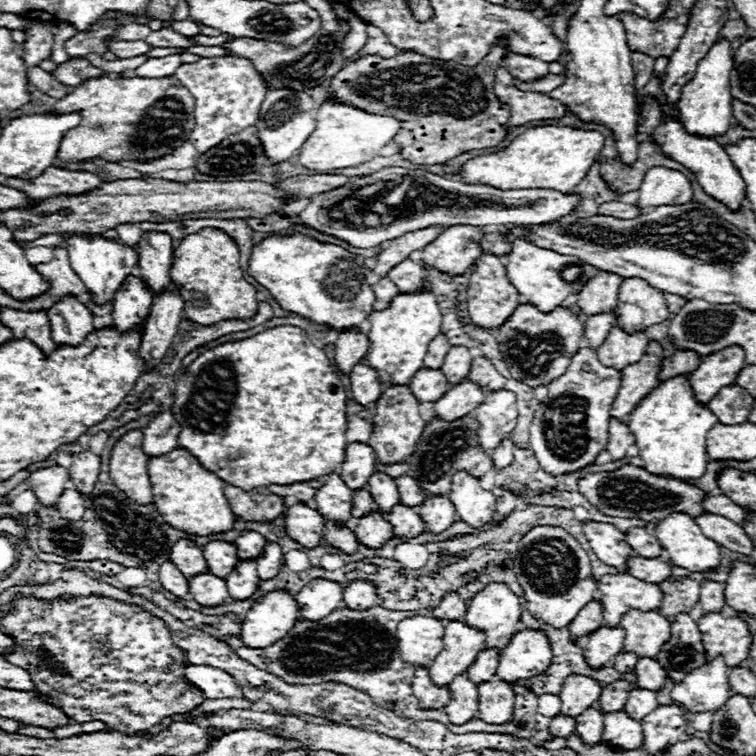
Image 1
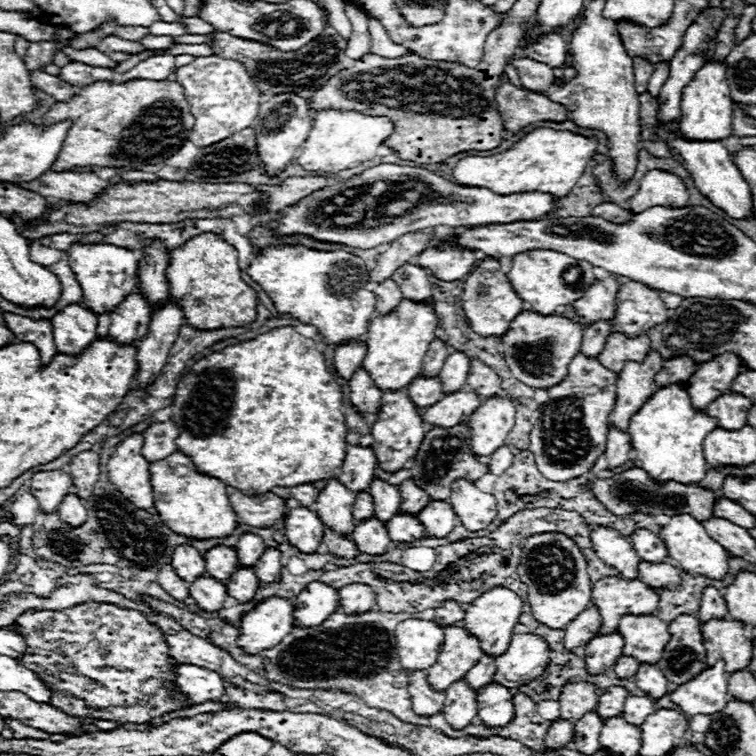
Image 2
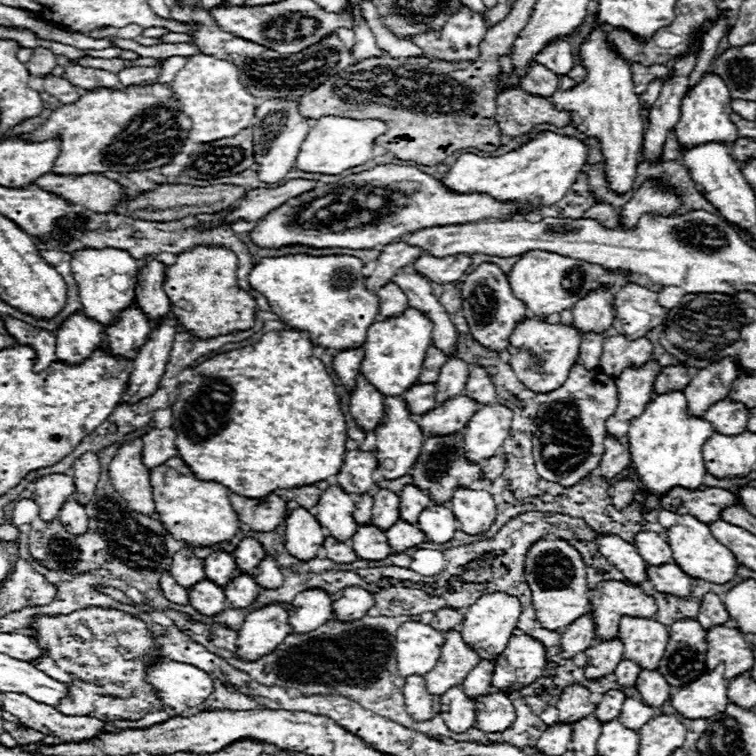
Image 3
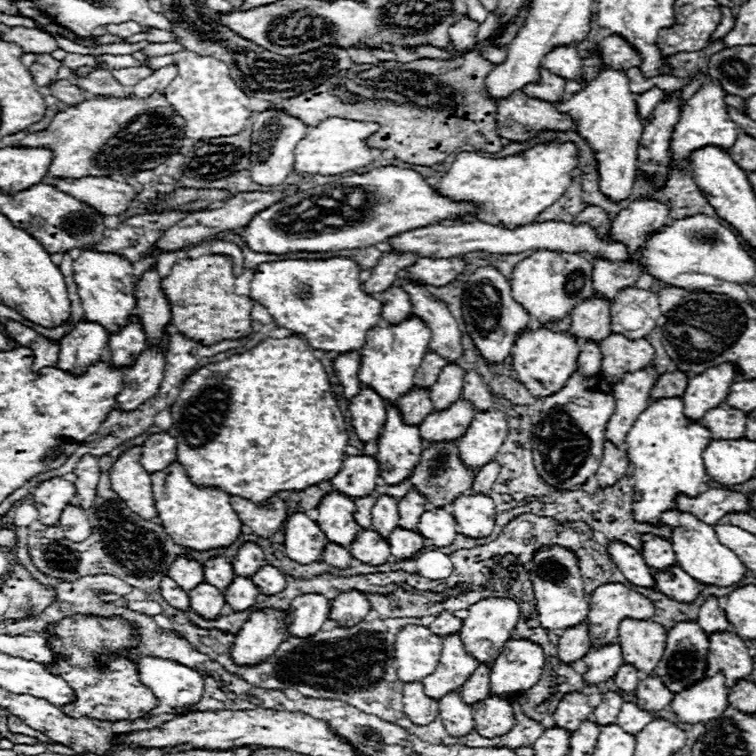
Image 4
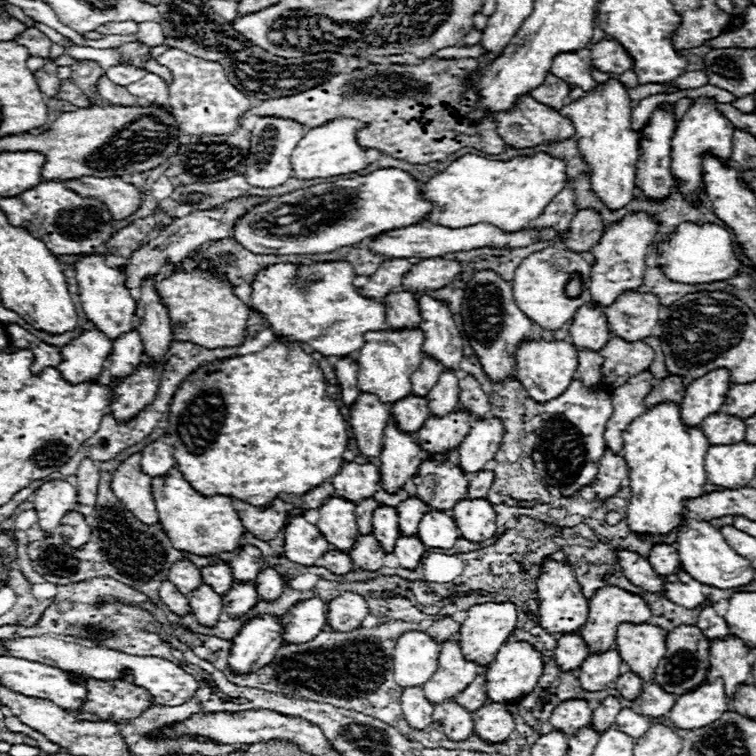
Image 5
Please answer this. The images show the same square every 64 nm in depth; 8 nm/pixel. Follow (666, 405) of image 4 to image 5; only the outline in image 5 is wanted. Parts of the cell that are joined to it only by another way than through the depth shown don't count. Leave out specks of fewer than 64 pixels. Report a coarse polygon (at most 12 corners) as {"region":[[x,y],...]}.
{"region":[[676,404],[624,432],[626,522],[640,536],[682,524],[704,494],[710,448]]}

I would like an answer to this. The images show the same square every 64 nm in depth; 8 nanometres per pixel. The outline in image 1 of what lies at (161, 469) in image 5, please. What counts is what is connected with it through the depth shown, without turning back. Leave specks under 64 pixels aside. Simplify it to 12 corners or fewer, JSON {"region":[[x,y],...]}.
{"region":[[170,412],[146,428],[142,452],[156,458],[178,448],[180,426]]}

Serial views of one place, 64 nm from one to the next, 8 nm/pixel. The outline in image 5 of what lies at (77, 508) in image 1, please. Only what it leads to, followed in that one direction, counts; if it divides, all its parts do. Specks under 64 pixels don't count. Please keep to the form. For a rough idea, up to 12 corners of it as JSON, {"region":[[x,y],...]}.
{"region":[[68,512],[62,518],[66,544],[82,548],[90,528],[84,516]]}

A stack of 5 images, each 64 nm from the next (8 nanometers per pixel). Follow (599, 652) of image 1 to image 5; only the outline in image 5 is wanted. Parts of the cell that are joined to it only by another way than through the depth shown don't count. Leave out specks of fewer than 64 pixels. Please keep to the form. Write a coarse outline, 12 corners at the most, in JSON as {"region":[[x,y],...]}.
{"region":[[616,650],[592,654],[578,676],[586,692],[600,692],[624,672]]}

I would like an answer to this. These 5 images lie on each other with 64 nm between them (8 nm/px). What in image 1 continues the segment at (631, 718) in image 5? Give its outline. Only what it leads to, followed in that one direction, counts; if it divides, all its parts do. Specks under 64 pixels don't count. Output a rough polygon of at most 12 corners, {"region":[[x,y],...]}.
{"region":[[632,690],[624,712],[642,720],[658,708],[656,692]]}

